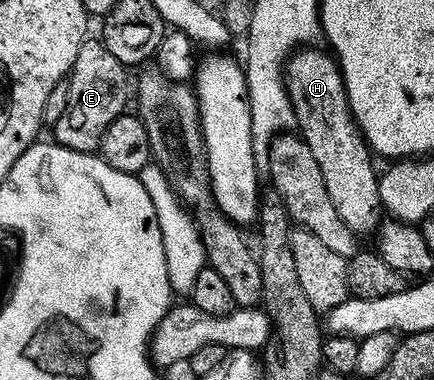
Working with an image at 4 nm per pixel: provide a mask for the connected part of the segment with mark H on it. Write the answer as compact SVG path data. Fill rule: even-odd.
M299 48L288 57L283 71L283 82L295 113L298 133L309 144L309 152L321 167L325 192L337 208L337 216L356 236L374 235L380 225L379 174L371 163L372 151L363 140L360 128L347 103L347 93L339 63L326 49Z

